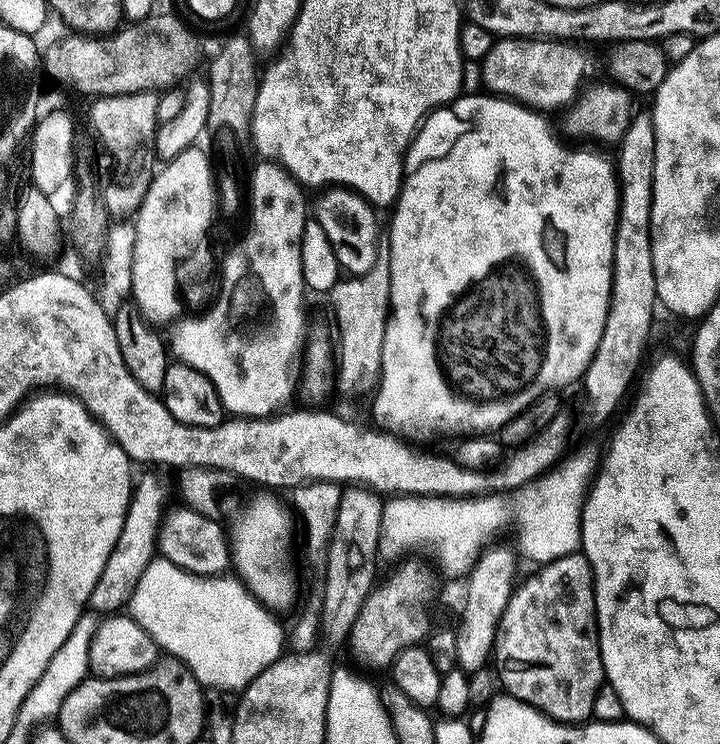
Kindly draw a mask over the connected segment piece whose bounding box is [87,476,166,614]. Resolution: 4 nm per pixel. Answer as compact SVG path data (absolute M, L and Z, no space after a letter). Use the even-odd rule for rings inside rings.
M144 476L135 481L132 490L132 501L128 504L128 513L122 526L122 534L118 534L118 542L114 542L114 550L110 550L110 558L106 558L106 566L94 582L94 590L90 594L87 607L96 614L116 614L120 608L131 601L134 590L138 586L138 578L146 570L158 548L158 531L162 513L165 511L164 488L156 476Z

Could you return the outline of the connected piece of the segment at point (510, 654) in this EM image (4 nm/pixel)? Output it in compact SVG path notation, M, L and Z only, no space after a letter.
M583 554L557 556L548 560L541 572L536 572L524 585L512 593L510 602L503 605L496 625L494 645L495 675L504 683L507 695L526 702L551 720L577 725L592 714L594 698L605 683L600 657L600 631L596 629L596 595L592 585L592 567Z

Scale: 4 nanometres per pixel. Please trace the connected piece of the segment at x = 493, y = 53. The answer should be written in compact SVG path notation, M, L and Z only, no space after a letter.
M500 38L479 65L480 76L489 93L497 98L515 100L540 112L563 109L579 95L586 60L577 45L547 38Z

